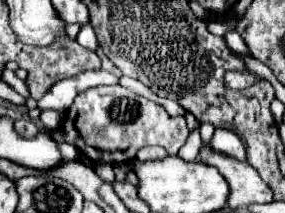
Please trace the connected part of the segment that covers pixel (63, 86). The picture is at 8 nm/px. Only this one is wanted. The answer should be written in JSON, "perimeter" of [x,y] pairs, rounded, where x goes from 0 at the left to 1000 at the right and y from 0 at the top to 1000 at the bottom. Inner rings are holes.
{"perimeter":[[[302,333],[302,343],[281,343],[267,352],[260,371],[225,371],[225,380],[204,380],[168,437],[161,455],[147,455],[133,474],[133,512],[189,512],[204,521],[211,540],[225,540],[239,521],[239,502],[253,493],[260,455],[316,408],[337,408],[337,399],[414,399],[414,371],[407,352],[379,343],[379,333]]]}

